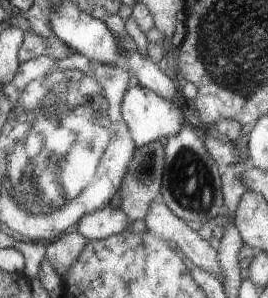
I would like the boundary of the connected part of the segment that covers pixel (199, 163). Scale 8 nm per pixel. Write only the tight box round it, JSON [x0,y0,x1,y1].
[161,119,223,226]

